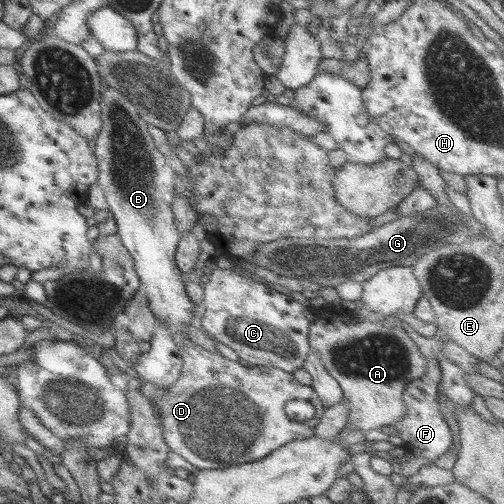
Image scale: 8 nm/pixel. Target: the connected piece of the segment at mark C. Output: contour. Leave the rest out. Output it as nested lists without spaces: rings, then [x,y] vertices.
[[[215,268],[206,271],[203,278],[201,302],[205,306],[199,322],[201,331],[213,342],[221,343],[235,352],[238,358],[247,366],[275,367],[292,373],[302,365],[308,353],[307,334],[309,322],[303,316],[305,307],[292,300],[289,295],[268,289],[264,284],[253,282],[235,270]]]

